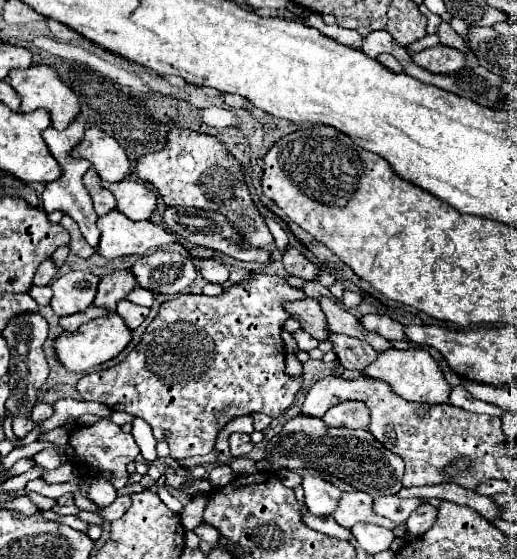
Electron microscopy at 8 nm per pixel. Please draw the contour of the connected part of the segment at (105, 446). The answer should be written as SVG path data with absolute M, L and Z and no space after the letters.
M108 418L92 424L92 426L80 426L72 432L70 440L68 440L74 450L76 450L76 456L78 456L78 462L90 466L90 474L98 474L100 470L108 470L114 474L114 482L112 486L118 490L122 488L126 482L128 482L128 472L126 472L126 464L128 462L134 462L136 456L140 454L140 448L134 440L134 436L130 432L124 432L118 424L110 422Z

